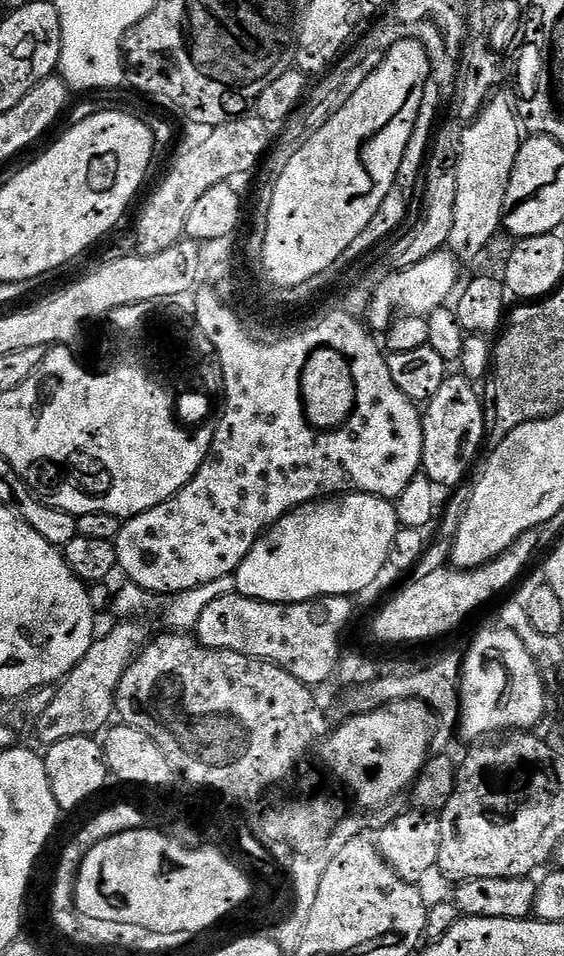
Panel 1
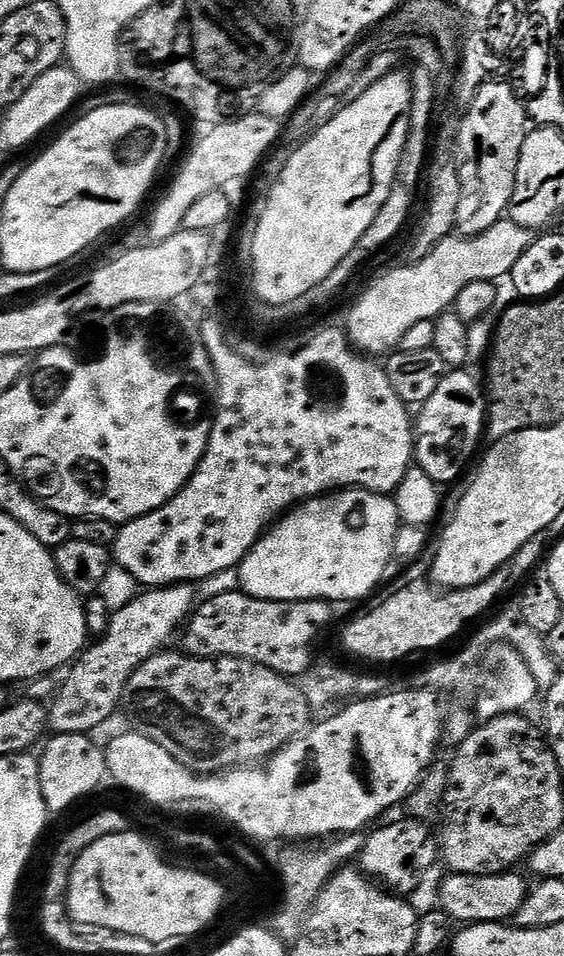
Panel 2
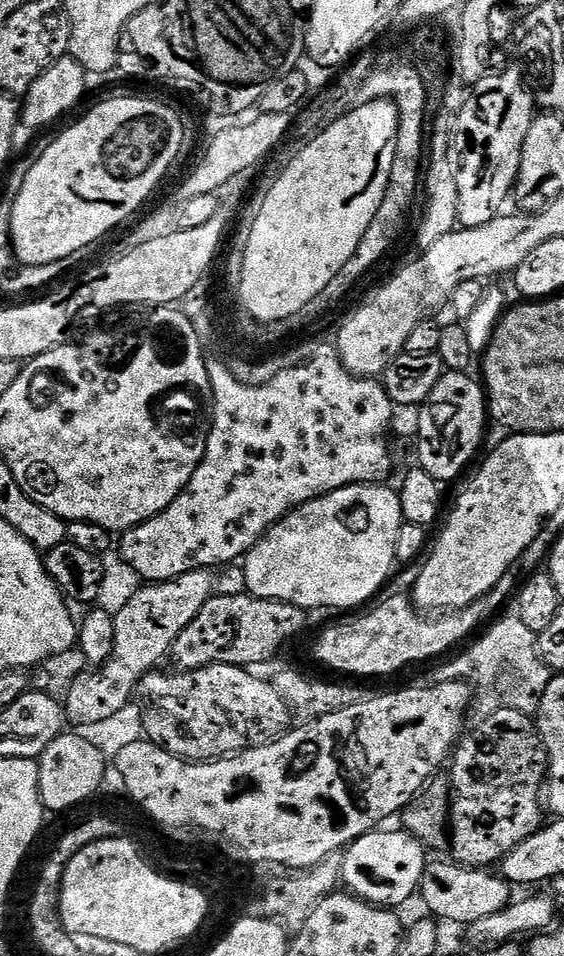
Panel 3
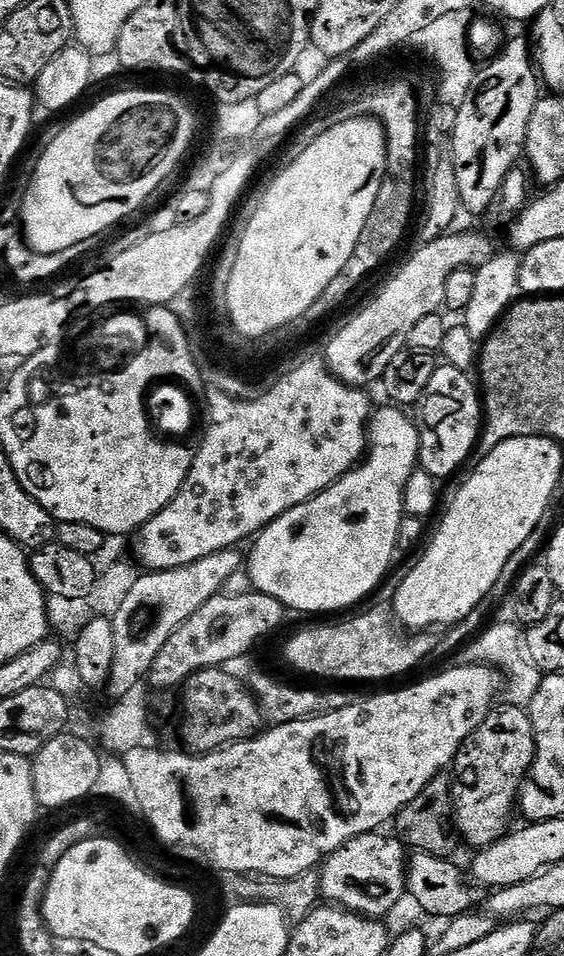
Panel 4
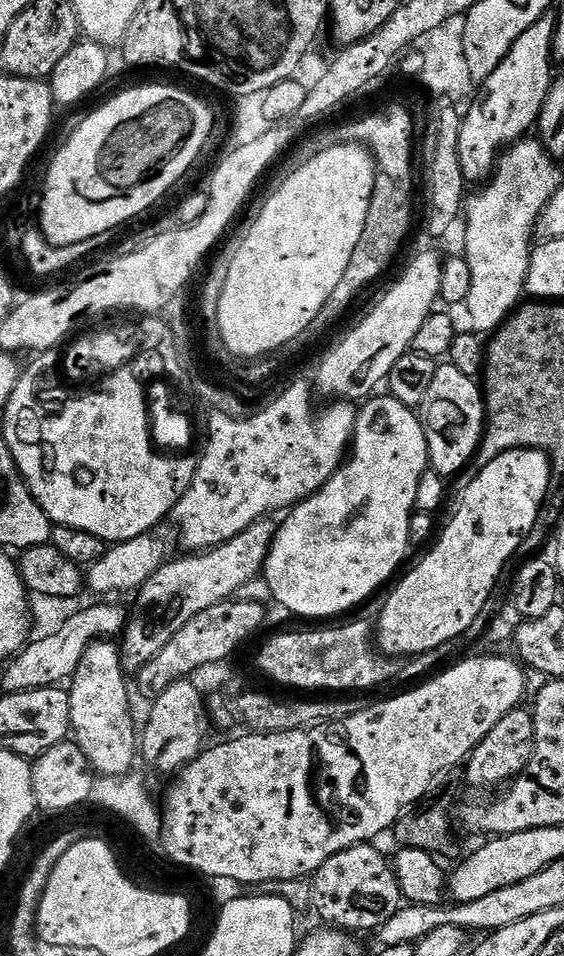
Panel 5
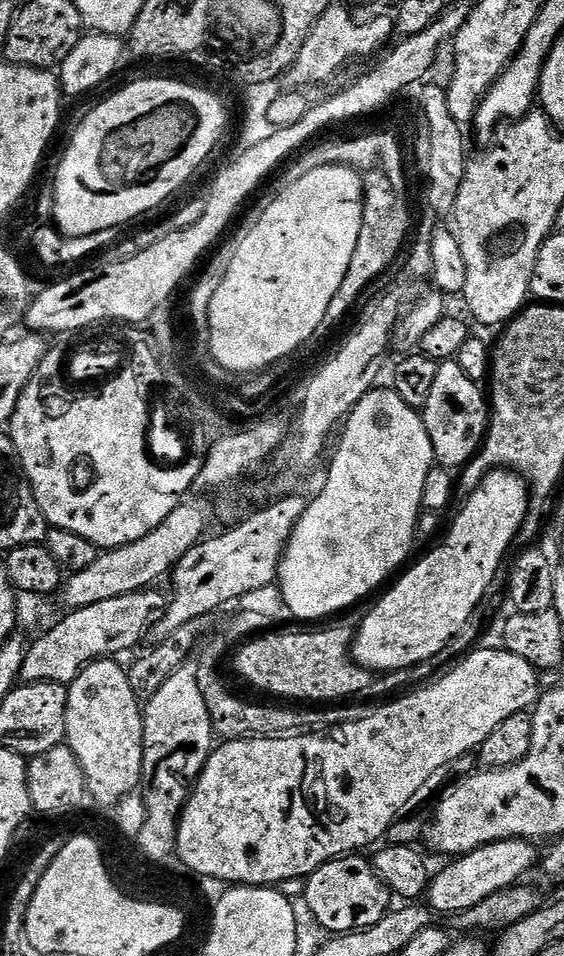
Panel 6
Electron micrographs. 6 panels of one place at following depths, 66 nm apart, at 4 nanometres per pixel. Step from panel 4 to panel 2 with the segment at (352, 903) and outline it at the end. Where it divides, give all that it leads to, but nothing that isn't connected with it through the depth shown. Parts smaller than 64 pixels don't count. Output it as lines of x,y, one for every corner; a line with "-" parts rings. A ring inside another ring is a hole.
403,819
396,820
393,824
388,824
385,828
378,829
377,832
369,831
367,833
369,836
363,841
363,848
361,848
358,855
359,871
373,881
379,882
387,891
393,894
408,894
404,892
414,891
419,886
420,879
431,870
432,863
435,860
437,863
438,860
438,840
434,832
428,829
431,827
422,820

